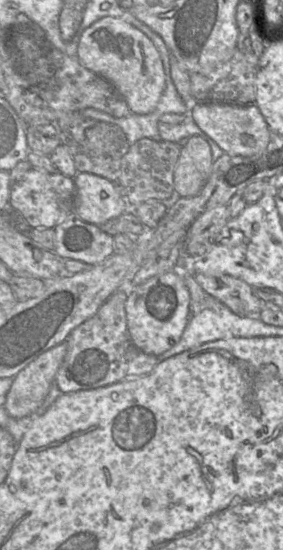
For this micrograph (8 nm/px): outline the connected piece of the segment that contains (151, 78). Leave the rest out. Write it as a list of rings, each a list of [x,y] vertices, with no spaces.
[[[103,17],[86,28],[77,49],[79,62],[110,82],[134,114],[153,112],[165,88],[165,72],[152,41],[133,25],[114,17]]]

